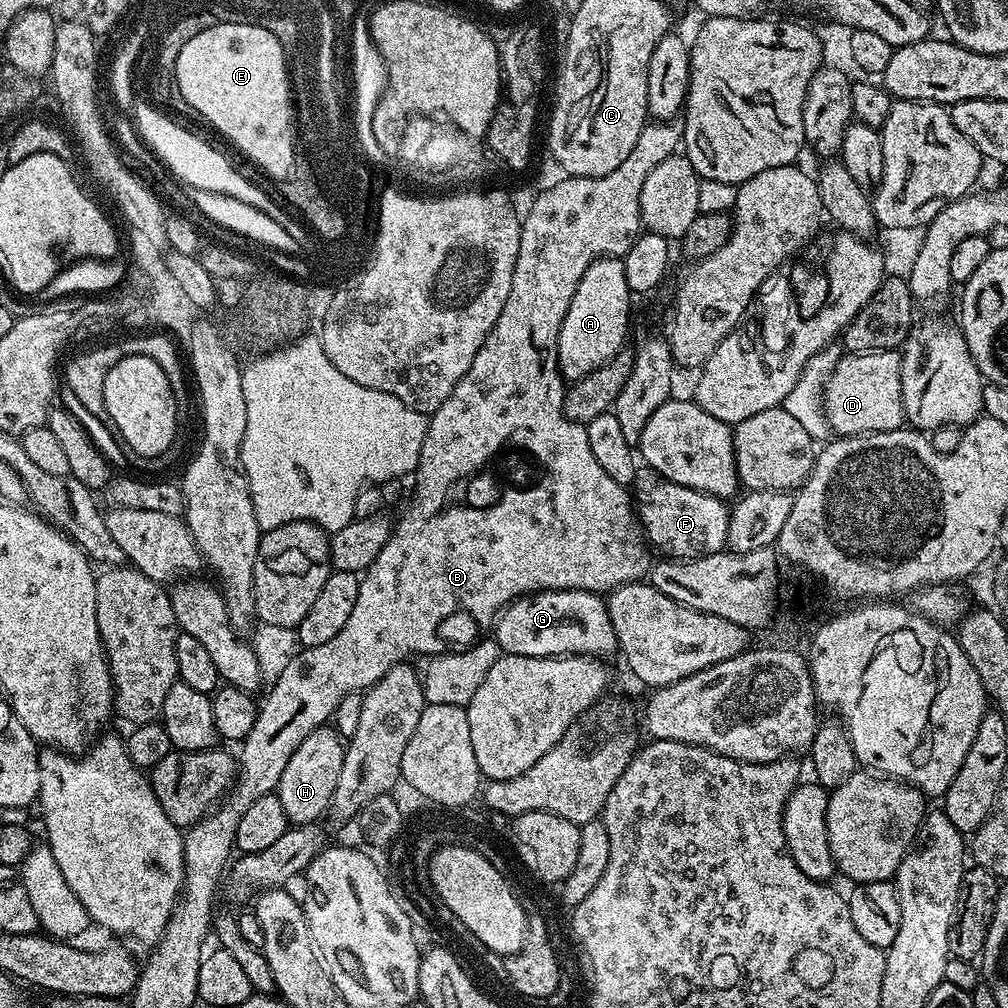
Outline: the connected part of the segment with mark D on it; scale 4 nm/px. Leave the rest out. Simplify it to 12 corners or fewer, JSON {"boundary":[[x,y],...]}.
{"boundary":[[899,351],[841,355],[824,390],[837,437],[905,427]]}

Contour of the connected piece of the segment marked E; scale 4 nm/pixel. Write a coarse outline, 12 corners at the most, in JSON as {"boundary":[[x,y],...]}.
{"boundary":[[206,26],[176,85],[265,177],[294,136],[285,48]]}

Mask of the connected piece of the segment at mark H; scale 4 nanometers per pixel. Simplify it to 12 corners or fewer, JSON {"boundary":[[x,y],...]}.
{"boundary":[[314,730],[294,750],[274,795],[289,825],[332,806],[345,741]]}

